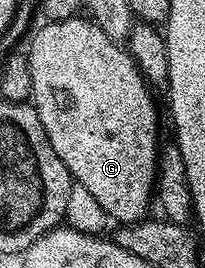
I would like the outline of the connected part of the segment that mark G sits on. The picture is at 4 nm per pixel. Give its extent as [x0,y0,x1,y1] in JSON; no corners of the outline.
[29,17,161,225]

